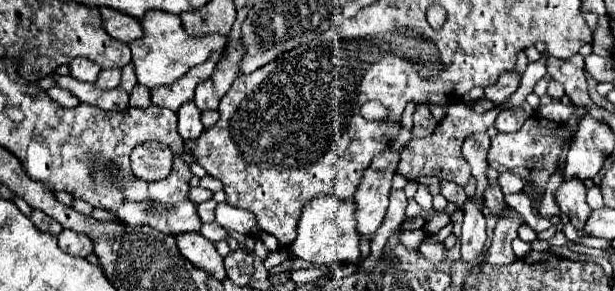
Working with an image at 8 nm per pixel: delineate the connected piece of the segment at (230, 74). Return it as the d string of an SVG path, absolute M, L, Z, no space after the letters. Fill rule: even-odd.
M230 40L230 46L224 48L220 62L216 64L214 74L198 84L196 88L196 96L194 96L194 104L200 110L214 110L218 108L222 96L230 90L232 82L238 76L238 68L240 68L240 58L244 58L244 46L240 40Z

